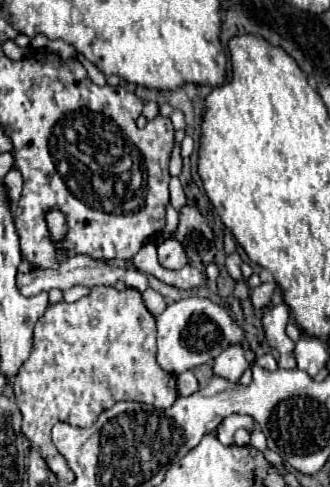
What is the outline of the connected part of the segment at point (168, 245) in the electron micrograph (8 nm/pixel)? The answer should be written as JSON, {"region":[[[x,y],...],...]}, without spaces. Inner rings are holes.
{"region":[[[167,239],[167,241],[159,243],[157,257],[165,269],[179,269],[179,267],[187,265],[187,255],[185,255],[181,243],[175,239]]]}

